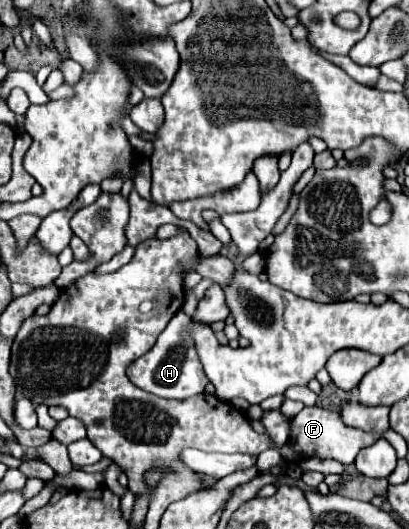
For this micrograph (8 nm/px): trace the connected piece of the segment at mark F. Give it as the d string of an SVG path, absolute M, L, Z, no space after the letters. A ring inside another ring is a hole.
M303 408L291 422L291 440L289 440L289 446L293 448L293 452L297 456L301 456L303 452L303 458L311 458L311 456L317 456L317 458L333 458L333 460L339 460L341 464L353 464L357 452L369 444L373 444L379 436L375 432L365 432L365 430L359 430L359 428L349 428L345 424L341 424L341 418L337 416L337 412L331 412L331 410L325 410L325 408Z

